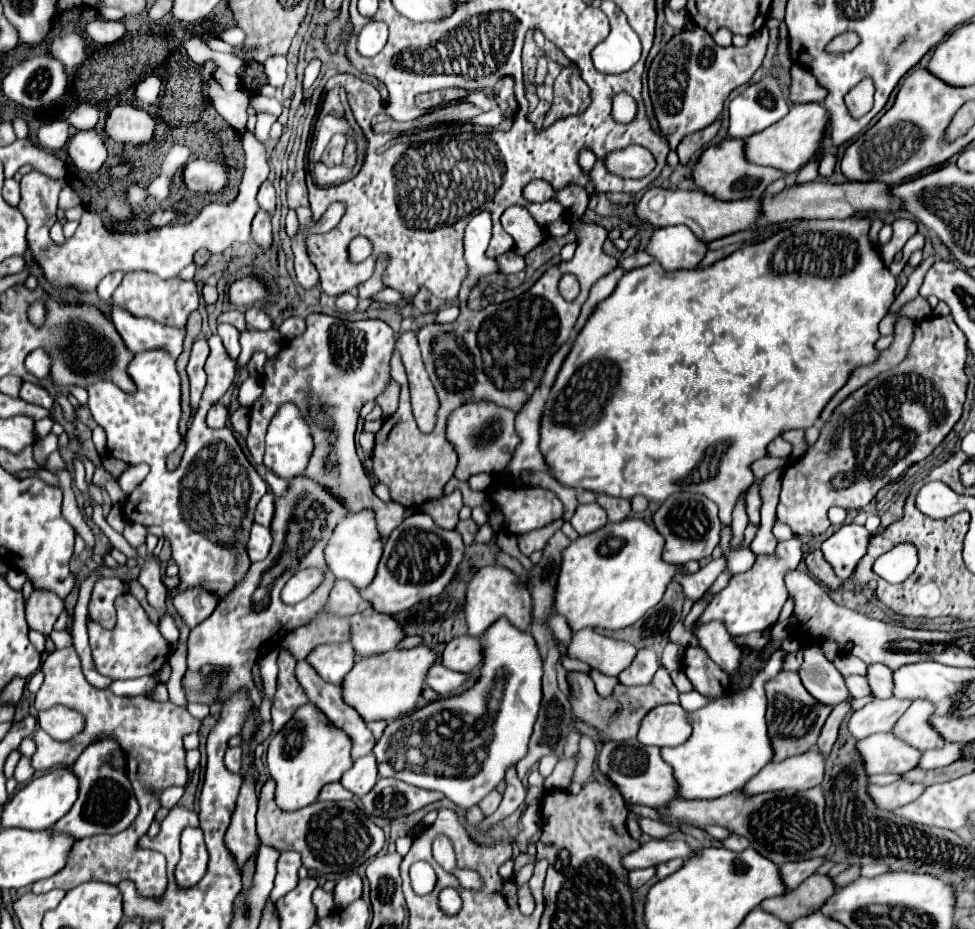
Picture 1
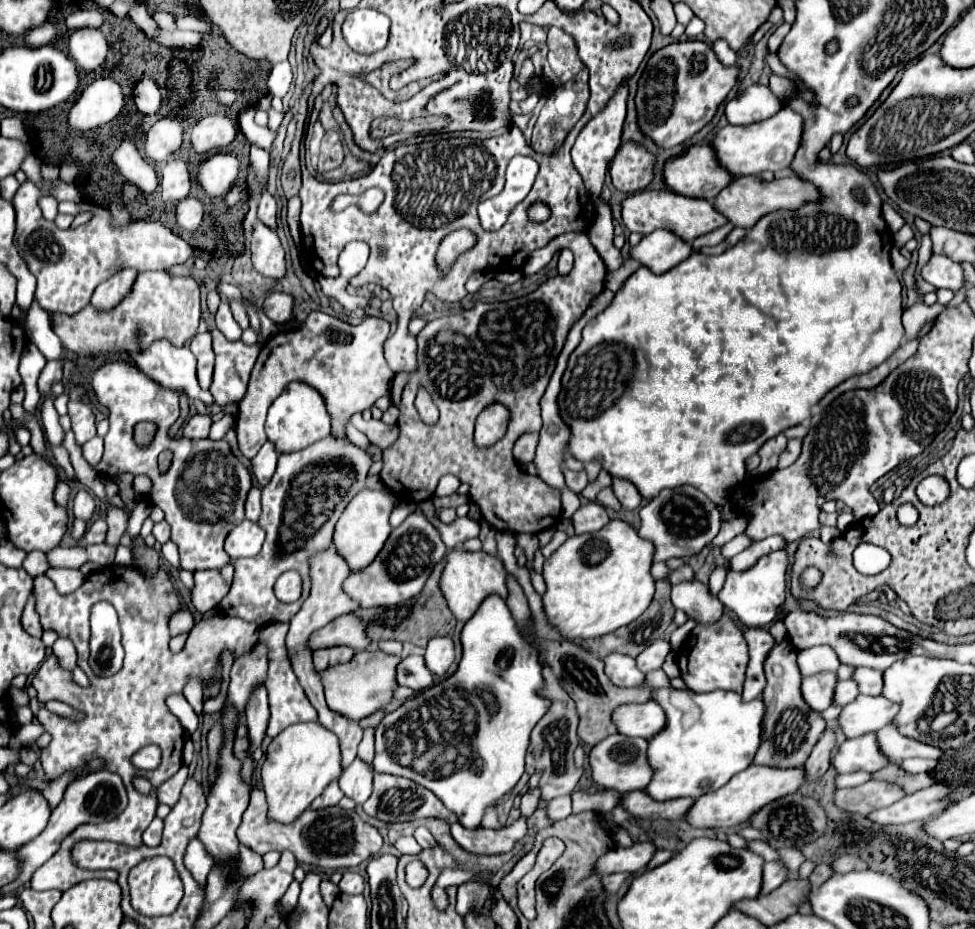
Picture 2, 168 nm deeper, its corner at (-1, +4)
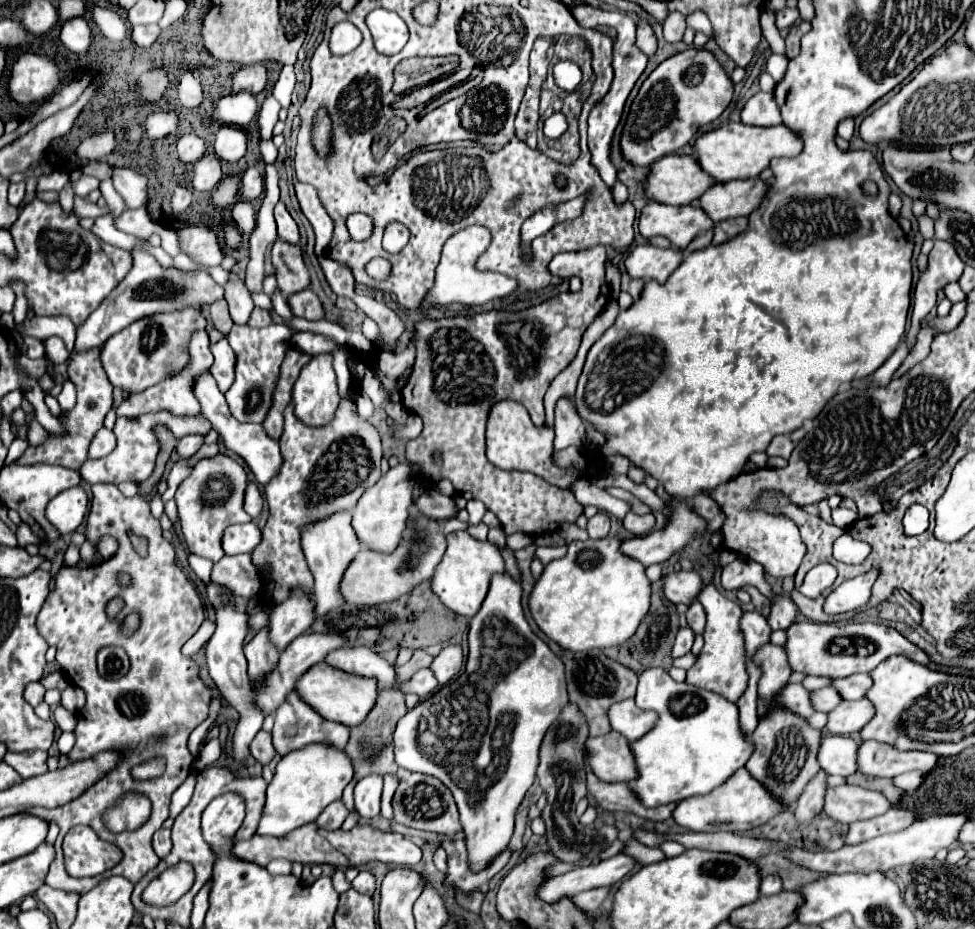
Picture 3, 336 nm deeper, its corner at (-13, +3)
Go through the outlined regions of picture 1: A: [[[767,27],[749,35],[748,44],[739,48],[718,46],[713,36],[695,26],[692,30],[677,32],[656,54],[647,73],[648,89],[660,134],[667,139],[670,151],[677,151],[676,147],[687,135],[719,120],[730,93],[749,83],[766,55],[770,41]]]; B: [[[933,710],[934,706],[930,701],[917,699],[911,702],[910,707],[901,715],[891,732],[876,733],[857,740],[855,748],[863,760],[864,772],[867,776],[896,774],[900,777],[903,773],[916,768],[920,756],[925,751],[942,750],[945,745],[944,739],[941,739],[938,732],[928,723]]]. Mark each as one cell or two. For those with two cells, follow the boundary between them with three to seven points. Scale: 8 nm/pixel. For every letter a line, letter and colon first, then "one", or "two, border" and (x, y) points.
A: one
B: two, border (891, 731), (909, 746), (914, 746), (922, 753)

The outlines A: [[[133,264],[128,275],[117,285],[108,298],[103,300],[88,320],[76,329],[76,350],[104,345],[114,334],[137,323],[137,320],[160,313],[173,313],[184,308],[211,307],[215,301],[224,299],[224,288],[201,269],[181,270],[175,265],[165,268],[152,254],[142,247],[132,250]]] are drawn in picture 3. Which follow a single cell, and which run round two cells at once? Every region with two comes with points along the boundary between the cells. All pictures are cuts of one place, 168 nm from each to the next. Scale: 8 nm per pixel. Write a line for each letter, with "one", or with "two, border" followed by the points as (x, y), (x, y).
A: one

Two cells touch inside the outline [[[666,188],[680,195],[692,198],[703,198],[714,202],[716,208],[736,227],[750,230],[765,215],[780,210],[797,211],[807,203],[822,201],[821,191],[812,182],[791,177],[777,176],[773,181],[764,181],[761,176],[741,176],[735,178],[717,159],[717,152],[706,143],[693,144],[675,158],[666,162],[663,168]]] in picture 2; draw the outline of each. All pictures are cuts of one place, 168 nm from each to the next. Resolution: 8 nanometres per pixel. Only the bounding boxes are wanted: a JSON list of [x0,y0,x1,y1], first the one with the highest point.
[[662,143,736,202],[714,174,822,230]]

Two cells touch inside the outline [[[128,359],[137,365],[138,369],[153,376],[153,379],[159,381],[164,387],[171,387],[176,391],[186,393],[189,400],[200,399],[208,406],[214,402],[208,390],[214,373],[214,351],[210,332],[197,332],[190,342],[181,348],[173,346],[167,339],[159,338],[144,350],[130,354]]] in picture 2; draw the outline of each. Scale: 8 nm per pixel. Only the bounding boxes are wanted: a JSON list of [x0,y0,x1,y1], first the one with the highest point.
[[187,332,214,390],[128,338,214,406]]

